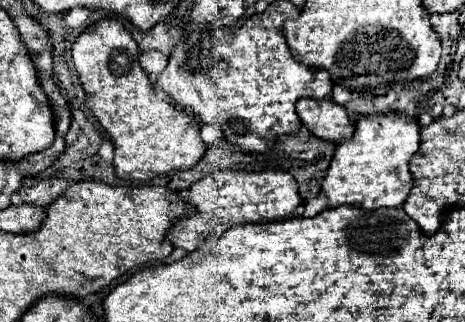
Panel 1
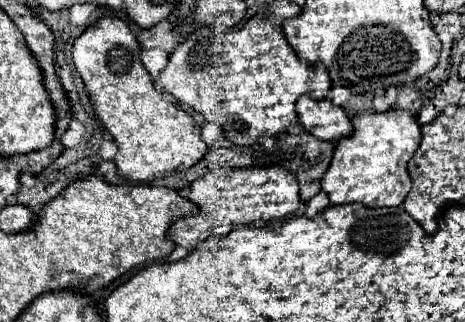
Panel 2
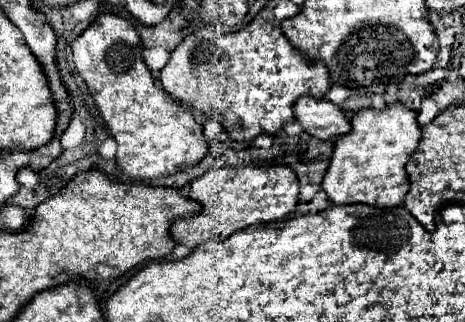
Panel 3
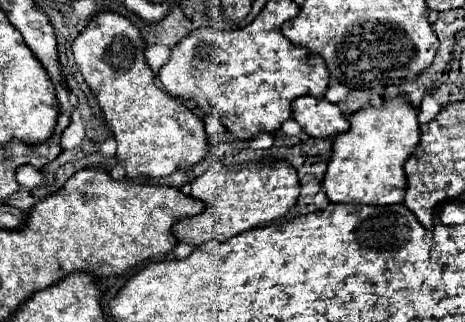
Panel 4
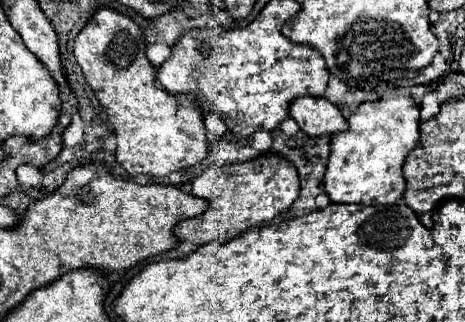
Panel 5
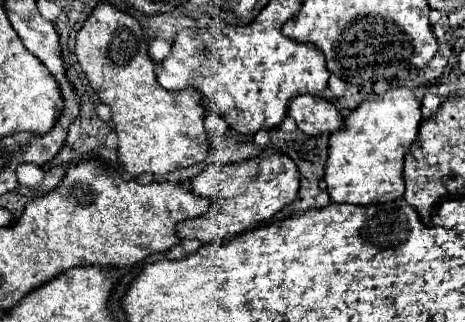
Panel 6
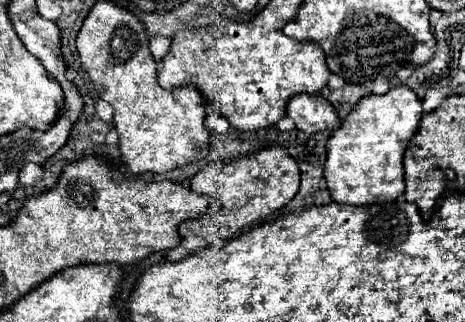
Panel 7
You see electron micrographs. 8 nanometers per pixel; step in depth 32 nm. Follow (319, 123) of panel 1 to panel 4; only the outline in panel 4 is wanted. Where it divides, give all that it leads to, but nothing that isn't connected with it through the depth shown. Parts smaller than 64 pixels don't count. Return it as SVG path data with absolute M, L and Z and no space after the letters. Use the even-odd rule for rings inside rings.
M300 96L292 106L294 120L302 130L314 138L336 138L350 130L346 116L340 108L328 100L318 100L314 96Z

